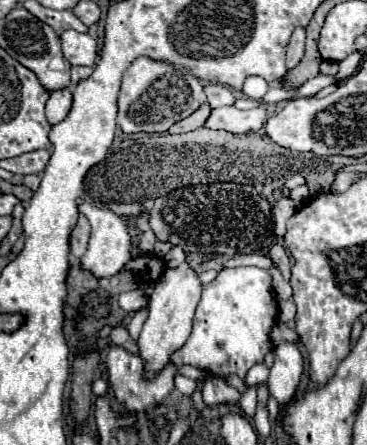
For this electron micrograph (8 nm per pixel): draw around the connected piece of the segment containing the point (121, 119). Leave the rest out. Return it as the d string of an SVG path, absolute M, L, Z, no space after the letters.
M138 57L122 77L118 95L118 125L124 133L164 133L174 123L198 111L204 103L204 85L190 71L182 71L176 65L154 61L150 57Z

